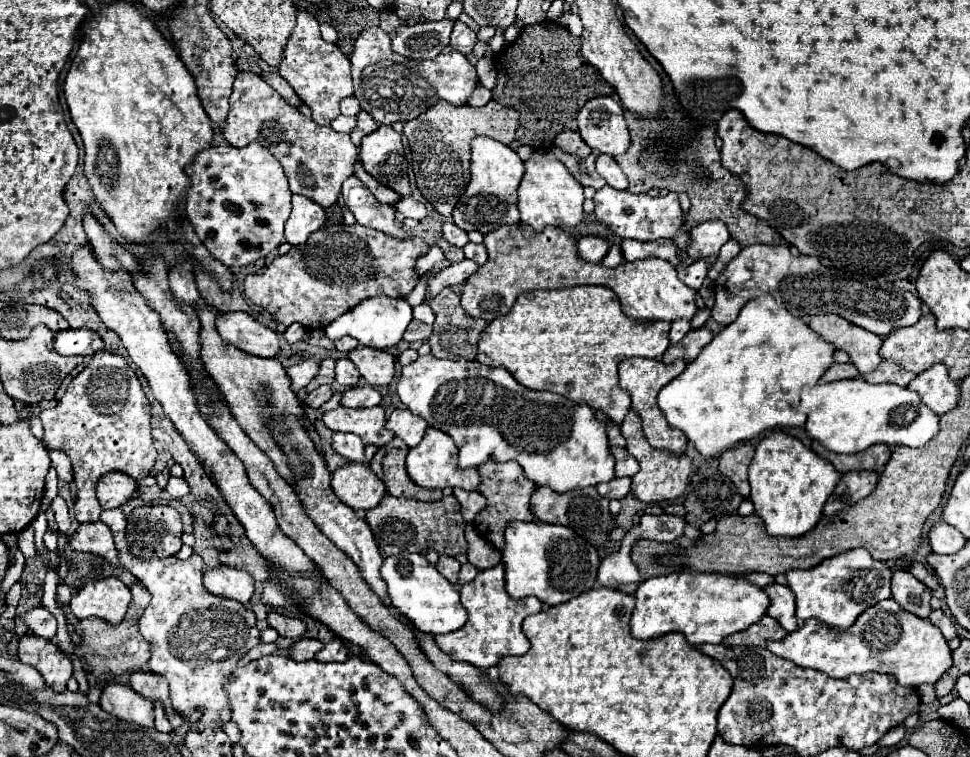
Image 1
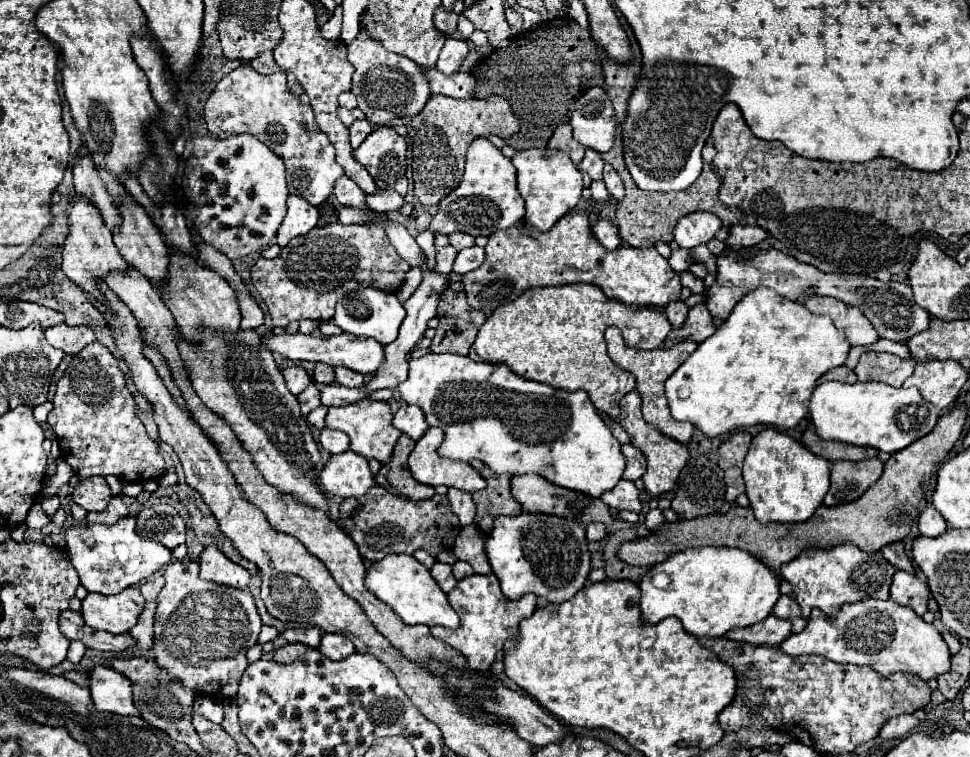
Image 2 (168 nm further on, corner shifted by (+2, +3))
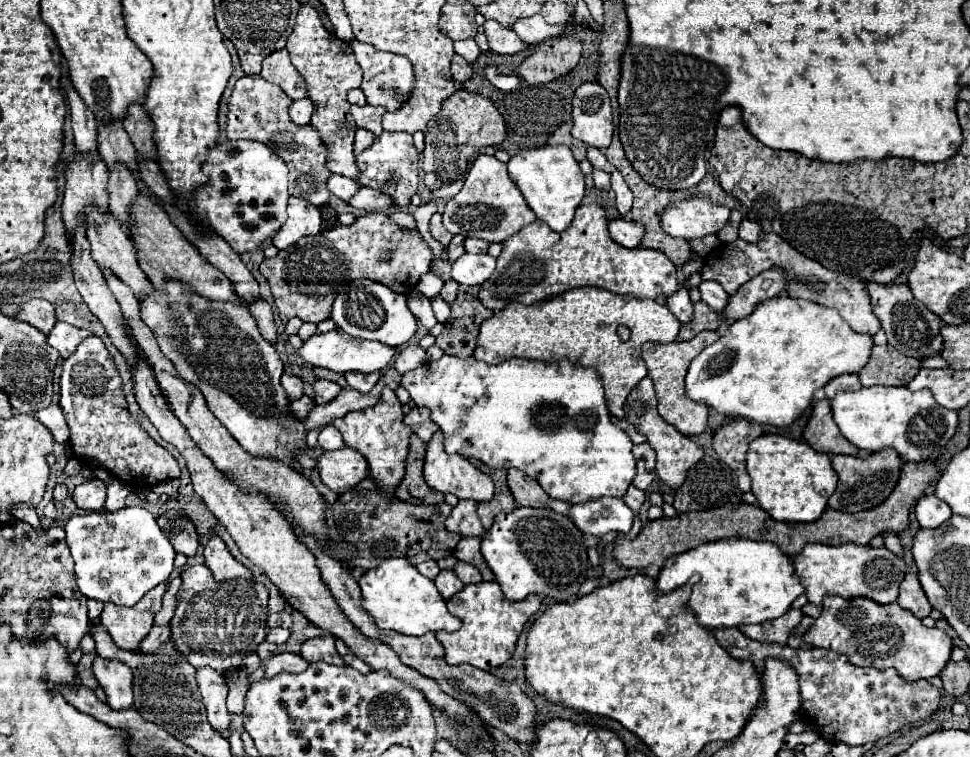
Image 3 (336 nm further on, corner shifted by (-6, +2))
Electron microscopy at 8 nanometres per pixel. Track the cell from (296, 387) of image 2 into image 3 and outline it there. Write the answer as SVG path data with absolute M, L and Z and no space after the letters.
M283 374L283 376L281 376L281 386L283 386L283 390L287 392L287 398L289 398L291 402L297 400L299 396L303 396L303 382L301 382L301 378L297 378L297 376Z

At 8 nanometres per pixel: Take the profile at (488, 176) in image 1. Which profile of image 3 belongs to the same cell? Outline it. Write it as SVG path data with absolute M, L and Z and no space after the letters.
M481 154L473 162L463 190L447 202L443 212L443 224L451 234L461 234L465 238L481 238L487 242L503 242L531 222L535 222L535 214L509 178L507 164L487 154Z

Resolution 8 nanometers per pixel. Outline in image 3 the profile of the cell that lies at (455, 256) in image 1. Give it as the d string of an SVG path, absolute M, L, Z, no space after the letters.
M453 236L451 244L449 244L449 260L451 260L451 262L455 262L459 256L463 256L463 254L465 254L463 242L465 242L465 238L463 238L463 236Z

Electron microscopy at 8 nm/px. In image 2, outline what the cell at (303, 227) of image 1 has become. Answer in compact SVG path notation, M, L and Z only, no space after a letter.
M289 195L287 199L287 215L277 231L277 245L285 247L293 237L309 233L319 219L317 207L301 199L299 195Z

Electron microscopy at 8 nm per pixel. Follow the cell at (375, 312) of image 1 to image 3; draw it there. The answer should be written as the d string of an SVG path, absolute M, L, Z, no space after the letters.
M353 280L343 292L339 292L333 300L331 316L339 330L367 340L379 340L391 348L403 346L415 334L415 316L407 308L407 300L403 294L393 292L391 288L371 282L371 280Z

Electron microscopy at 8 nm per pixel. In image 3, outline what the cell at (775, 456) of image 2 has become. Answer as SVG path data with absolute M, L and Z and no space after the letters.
M765 434L749 444L747 474L751 476L751 492L759 506L779 522L815 522L827 508L829 496L837 488L837 474L827 454L815 452L807 442L785 436Z

